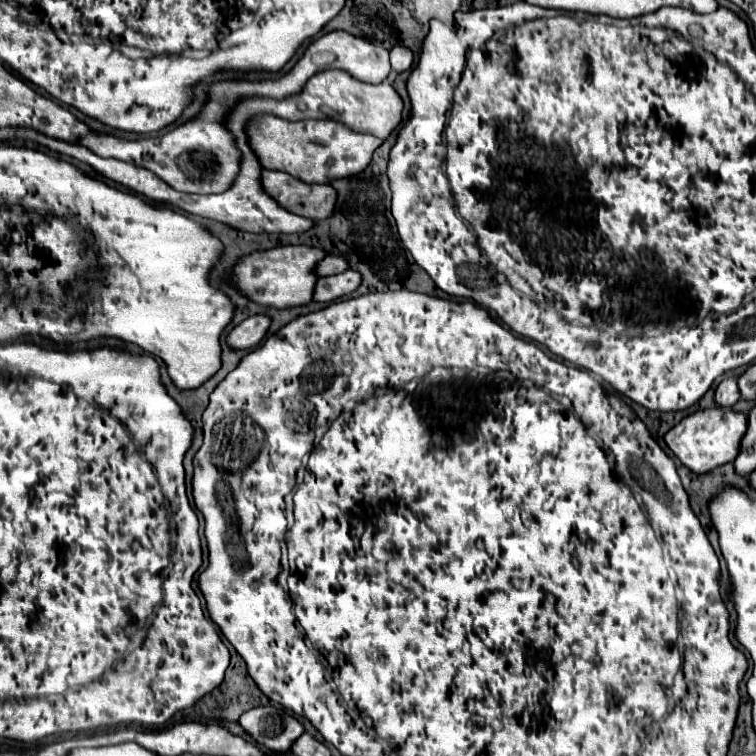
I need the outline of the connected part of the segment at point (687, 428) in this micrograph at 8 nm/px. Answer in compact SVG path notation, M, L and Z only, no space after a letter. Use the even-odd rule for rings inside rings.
M703 409L685 419L681 419L667 435L667 447L679 457L679 461L695 473L707 473L723 463L733 461L739 455L741 441L749 425L747 413L733 409Z

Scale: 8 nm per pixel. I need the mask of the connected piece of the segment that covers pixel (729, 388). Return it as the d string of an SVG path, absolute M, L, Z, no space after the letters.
M727 377L717 385L717 389L715 389L717 405L733 407L739 399L741 399L741 393L739 393L739 385L737 385L735 377Z

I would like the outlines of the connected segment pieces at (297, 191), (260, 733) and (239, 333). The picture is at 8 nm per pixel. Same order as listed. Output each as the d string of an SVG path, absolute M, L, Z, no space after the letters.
M263 171L263 185L271 197L297 215L327 219L335 211L337 191L331 185L309 185L289 173L277 171Z
M279 705L255 707L241 715L241 727L265 749L273 753L287 753L291 745L305 733L305 727L295 715Z
M253 315L245 319L241 325L237 325L229 335L227 343L233 349L251 349L261 343L261 339L267 335L271 327L271 317L267 315Z

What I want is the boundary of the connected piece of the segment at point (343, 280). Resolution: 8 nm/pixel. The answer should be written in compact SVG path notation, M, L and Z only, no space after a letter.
M345 271L339 275L331 275L331 277L321 277L317 281L317 289L315 289L315 301L333 301L339 297L345 297L349 293L353 293L359 285L361 285L363 277L359 271Z

